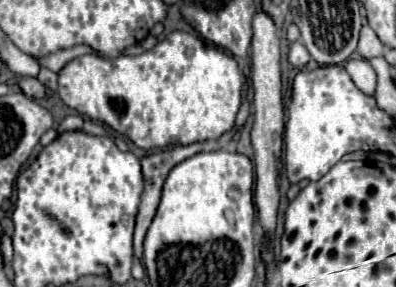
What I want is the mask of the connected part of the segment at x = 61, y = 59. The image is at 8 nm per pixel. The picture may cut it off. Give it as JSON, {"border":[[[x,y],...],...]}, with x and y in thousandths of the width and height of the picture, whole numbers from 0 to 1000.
{"border":[[[189,157],[189,164],[174,164],[174,171],[154,171],[154,178],[139,178],[139,185],[93,199],[93,220],[104,233],[119,233],[119,240],[129,240],[129,247],[144,254],[179,206],[205,199],[205,192],[220,192],[220,185],[240,185],[240,178],[230,164],[220,164],[220,157]]]}

